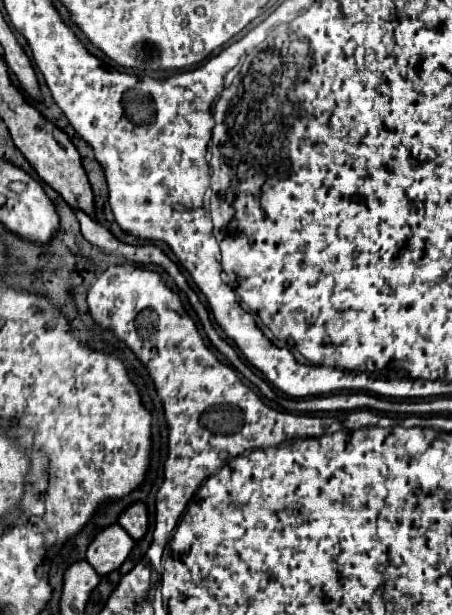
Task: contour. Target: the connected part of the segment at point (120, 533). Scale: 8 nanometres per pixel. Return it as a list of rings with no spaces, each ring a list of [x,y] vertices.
[[[119,524],[107,526],[91,540],[87,548],[87,562],[97,570],[97,574],[109,574],[123,564],[133,544],[133,538]]]

